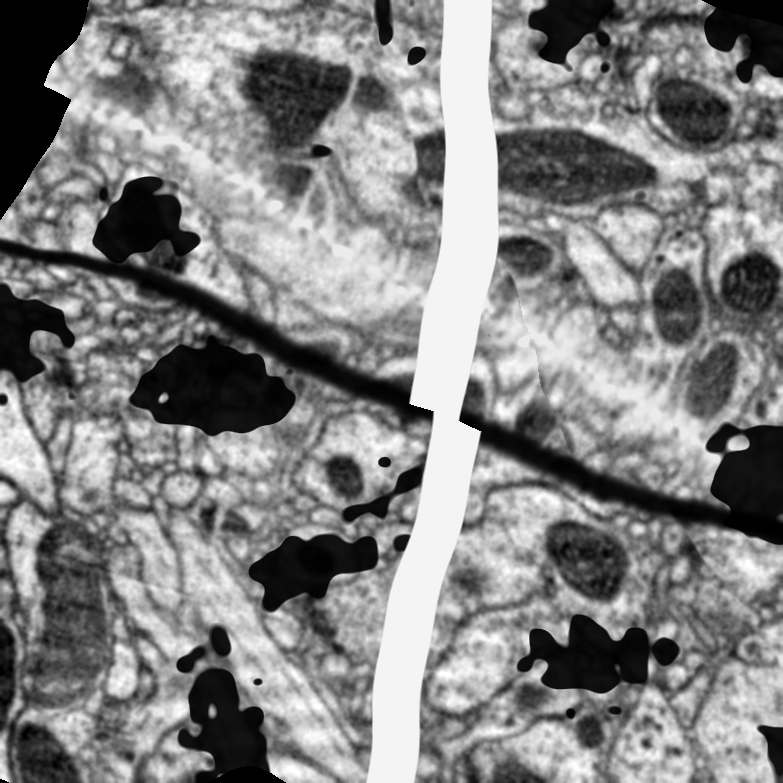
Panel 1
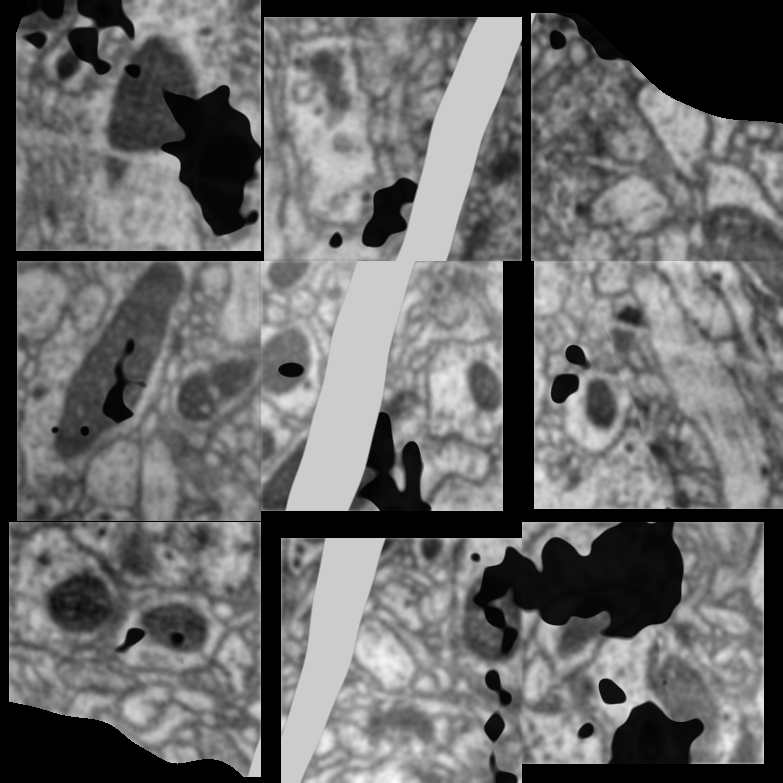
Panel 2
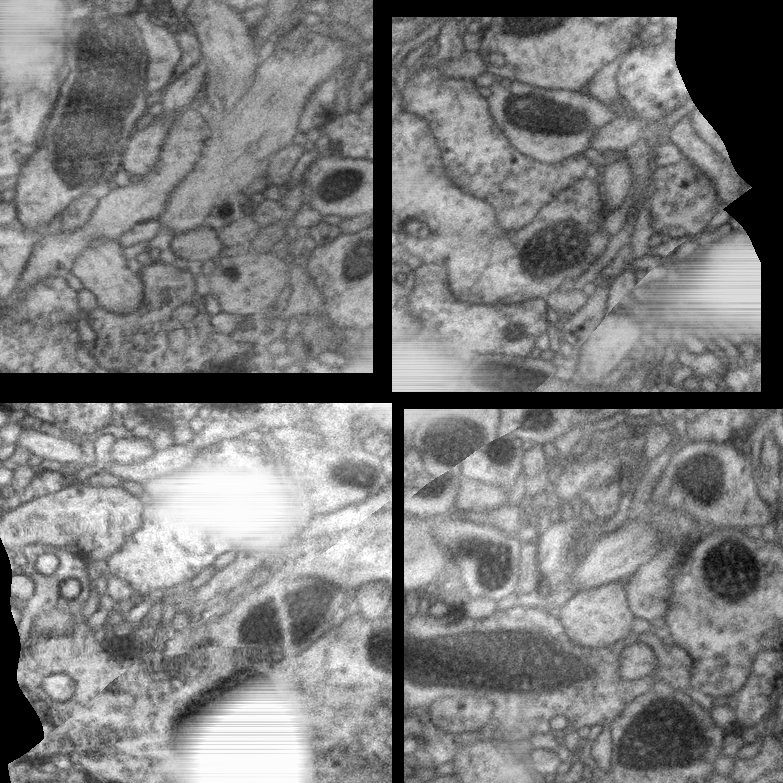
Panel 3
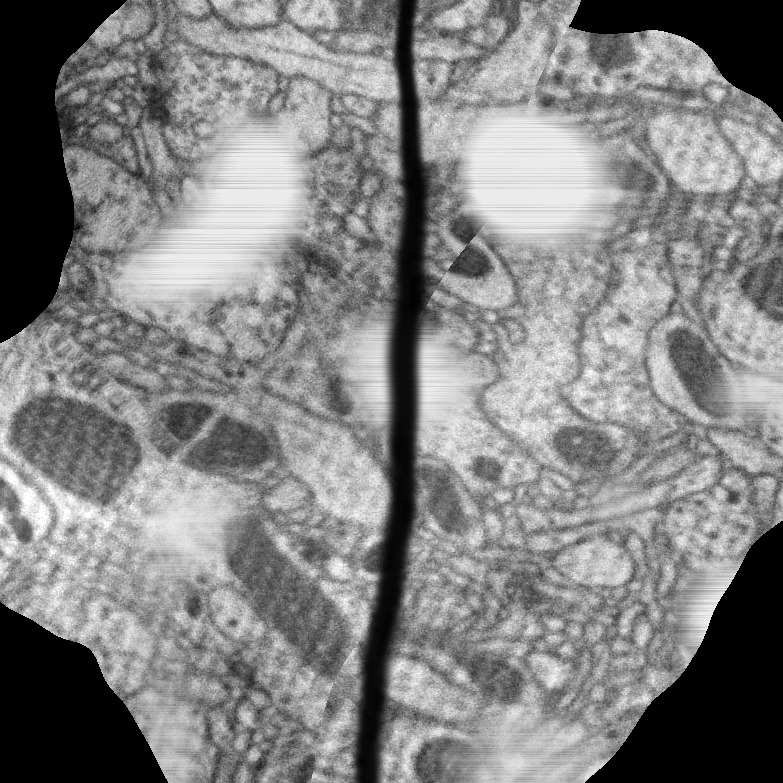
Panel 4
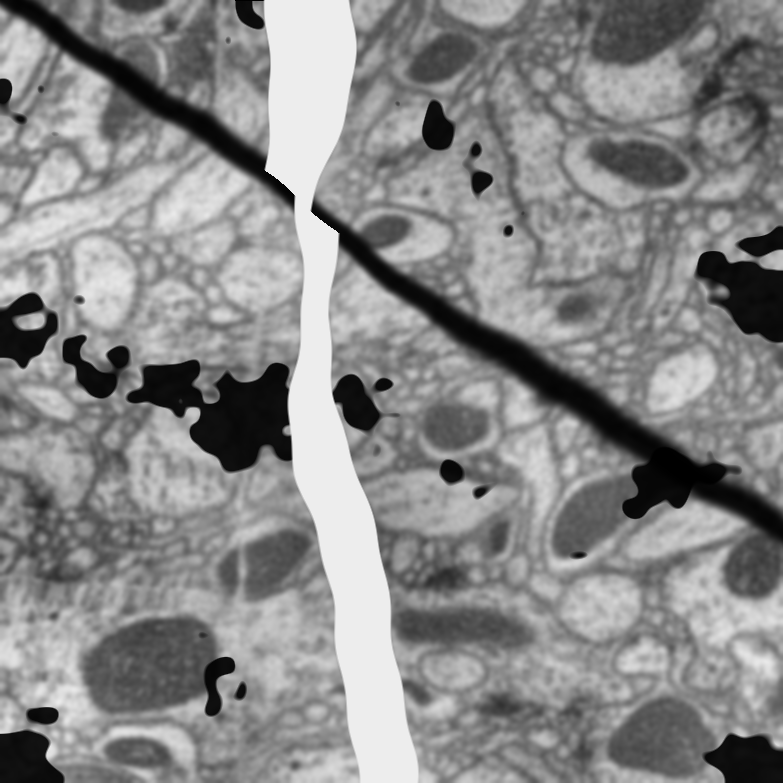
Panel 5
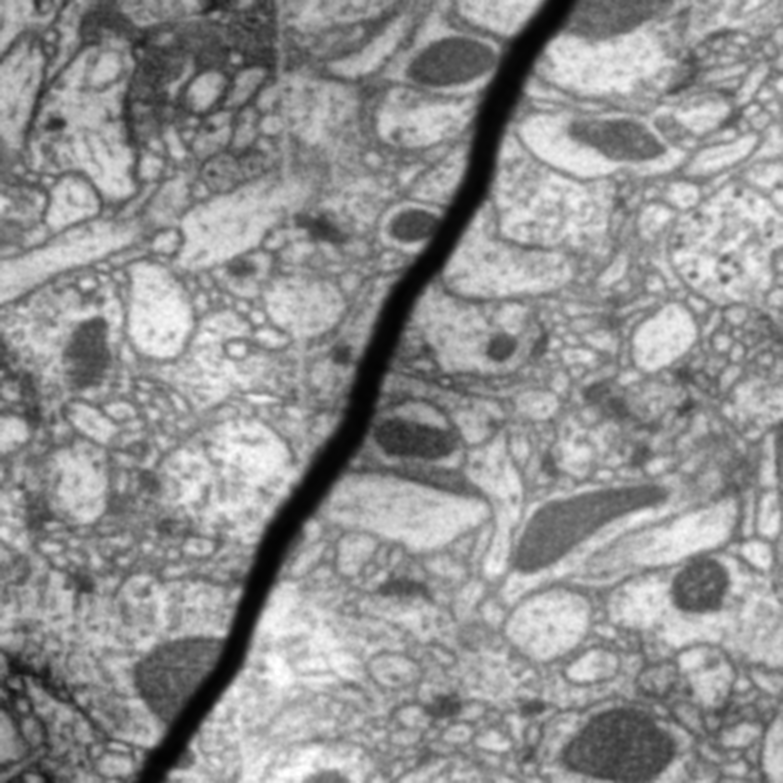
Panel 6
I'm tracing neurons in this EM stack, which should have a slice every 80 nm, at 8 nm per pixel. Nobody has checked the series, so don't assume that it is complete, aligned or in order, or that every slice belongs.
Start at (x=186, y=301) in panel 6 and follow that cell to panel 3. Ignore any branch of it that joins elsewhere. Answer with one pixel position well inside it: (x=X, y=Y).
(x=101, y=268)

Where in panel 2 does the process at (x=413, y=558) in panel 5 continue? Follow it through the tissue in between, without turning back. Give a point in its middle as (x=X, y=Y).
(x=213, y=280)

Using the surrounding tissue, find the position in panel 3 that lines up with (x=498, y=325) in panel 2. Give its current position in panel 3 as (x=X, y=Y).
(x=298, y=276)

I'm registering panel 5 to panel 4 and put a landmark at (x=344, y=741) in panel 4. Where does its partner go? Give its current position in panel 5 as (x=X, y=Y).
(x=606, y=670)

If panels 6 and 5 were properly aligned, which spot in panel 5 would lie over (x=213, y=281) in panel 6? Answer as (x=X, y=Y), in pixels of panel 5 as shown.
(x=169, y=259)

